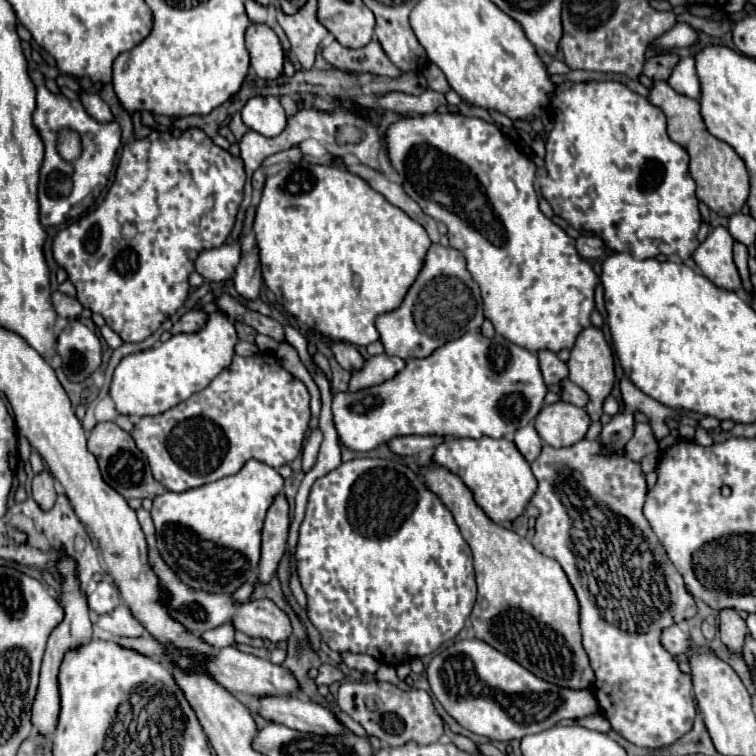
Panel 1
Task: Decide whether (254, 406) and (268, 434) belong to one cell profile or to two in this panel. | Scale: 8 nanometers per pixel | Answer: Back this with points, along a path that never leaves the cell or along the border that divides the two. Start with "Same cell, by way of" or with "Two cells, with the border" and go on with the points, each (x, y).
Same cell, by way of (265, 419)

